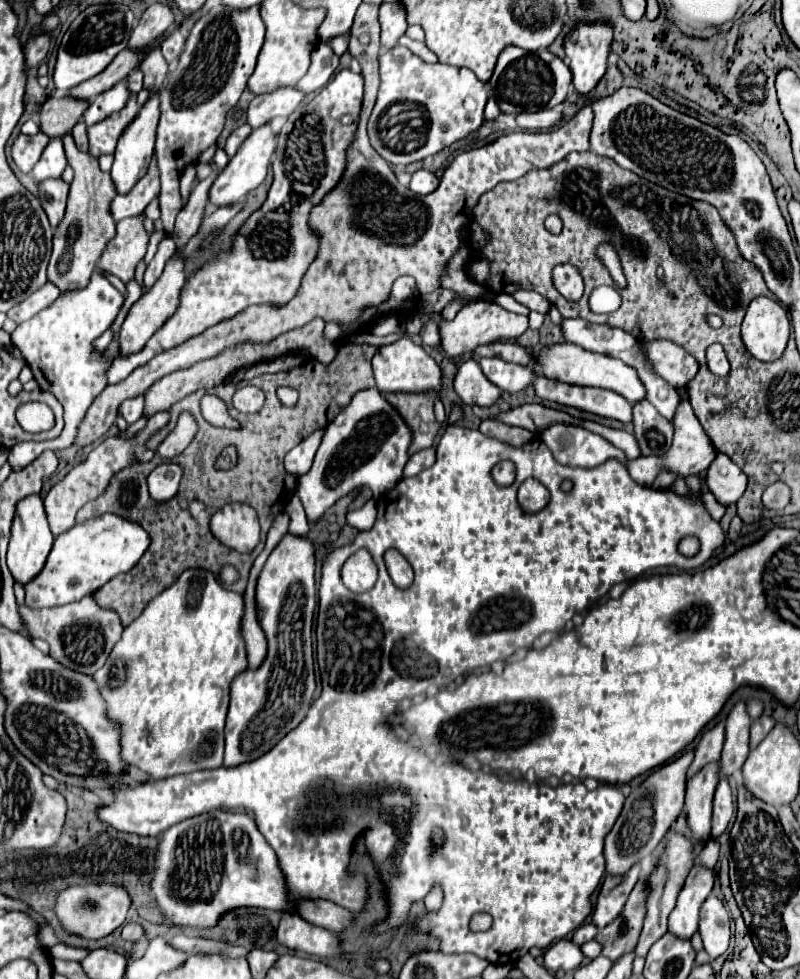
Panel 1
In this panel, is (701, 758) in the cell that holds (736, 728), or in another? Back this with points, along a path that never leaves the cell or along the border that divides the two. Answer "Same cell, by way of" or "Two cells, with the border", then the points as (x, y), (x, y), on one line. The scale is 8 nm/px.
Two cells, with the border (719, 761), (724, 746), (726, 721)

